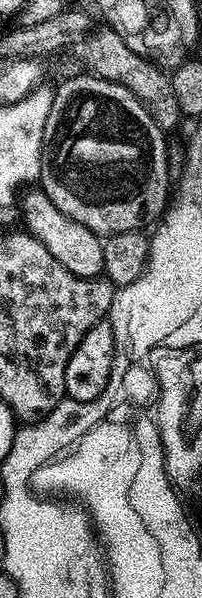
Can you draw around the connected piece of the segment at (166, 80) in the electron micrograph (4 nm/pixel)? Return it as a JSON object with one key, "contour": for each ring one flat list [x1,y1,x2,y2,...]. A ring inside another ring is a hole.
{"contour":[[103,24,103,27,92,29,85,39,87,46,86,69,94,74,96,78,104,78,110,82,116,82,124,86,145,109,153,116,153,120,164,132,171,132,175,125,181,121,177,96,173,96,173,84,171,75,160,63,151,61,146,54,133,52,129,44,111,29,110,25]]}

